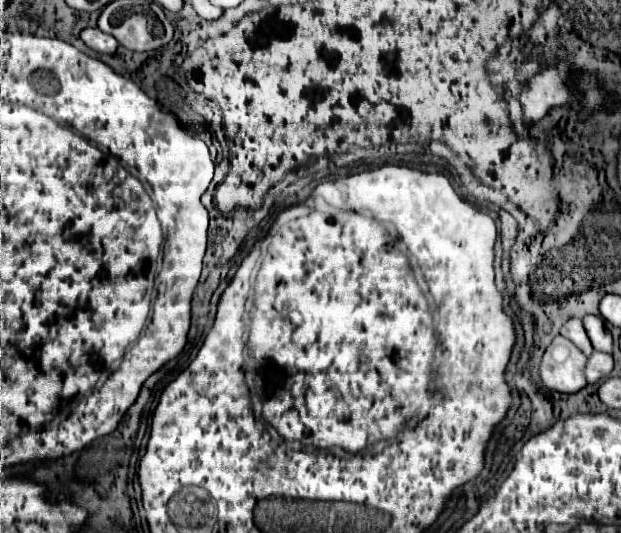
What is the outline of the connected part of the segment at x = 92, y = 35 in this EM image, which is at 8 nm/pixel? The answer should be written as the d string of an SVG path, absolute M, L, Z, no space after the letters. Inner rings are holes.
M96 27L96 29L84 29L84 31L80 33L80 37L82 37L82 41L86 43L86 47L90 47L90 49L96 51L96 53L112 55L112 53L116 51L116 47L118 47L118 43L114 41L114 37L102 33L98 27Z

